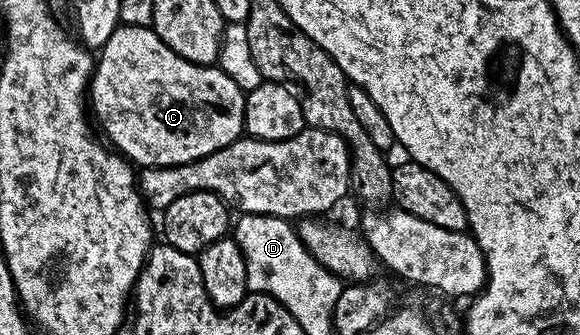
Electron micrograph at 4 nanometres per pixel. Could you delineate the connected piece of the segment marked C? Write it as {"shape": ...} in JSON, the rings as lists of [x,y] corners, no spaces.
{"shape":[[[123,25],[116,27],[114,33],[110,33],[110,41],[106,41],[106,45],[99,48],[98,58],[95,60],[90,80],[90,111],[98,127],[98,122],[100,122],[100,127],[104,130],[105,136],[103,135],[103,138],[115,150],[119,151],[129,163],[140,169],[173,167],[174,165],[189,163],[195,159],[206,157],[218,149],[230,145],[235,139],[241,138],[245,134],[244,97],[245,92],[241,91],[240,87],[219,66],[191,63],[182,57],[178,57],[178,53],[174,53],[174,49],[170,49],[170,45],[162,42],[151,27],[125,27]]]}

